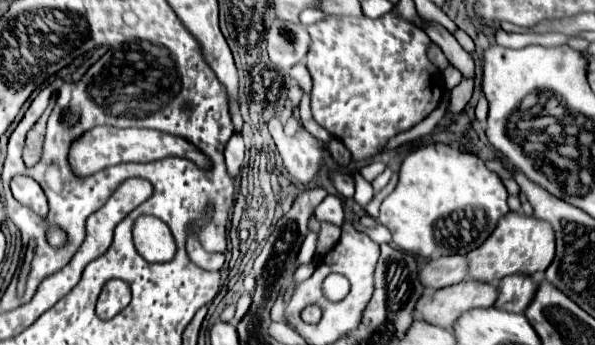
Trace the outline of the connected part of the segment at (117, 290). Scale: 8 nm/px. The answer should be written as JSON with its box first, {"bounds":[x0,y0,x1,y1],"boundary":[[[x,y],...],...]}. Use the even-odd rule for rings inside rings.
{"bounds":[97,281,131,319],"boundary":[[[109,281],[105,285],[105,289],[101,291],[99,295],[99,301],[97,301],[97,315],[103,317],[103,319],[111,319],[115,317],[121,307],[125,307],[127,303],[131,301],[131,293],[129,293],[129,287],[123,283],[123,281]]]}

